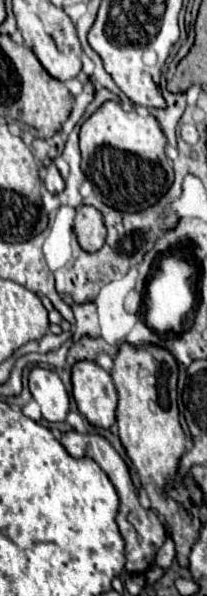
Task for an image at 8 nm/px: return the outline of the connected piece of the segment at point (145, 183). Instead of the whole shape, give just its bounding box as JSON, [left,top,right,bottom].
[79,102,173,212]

